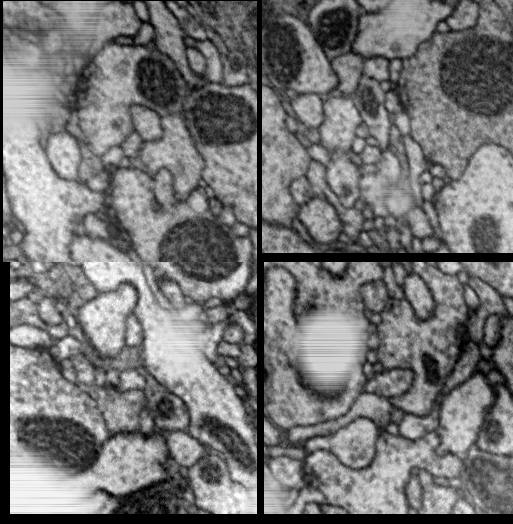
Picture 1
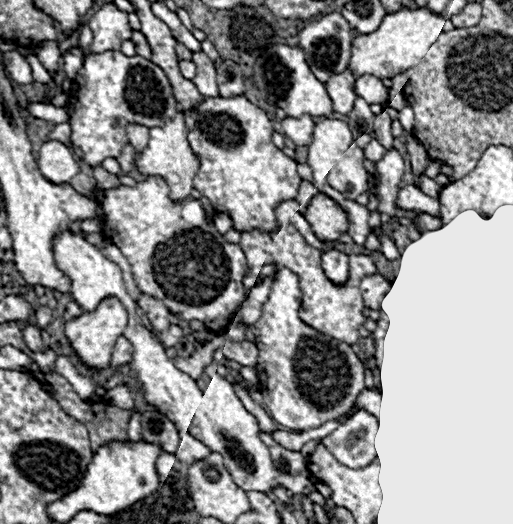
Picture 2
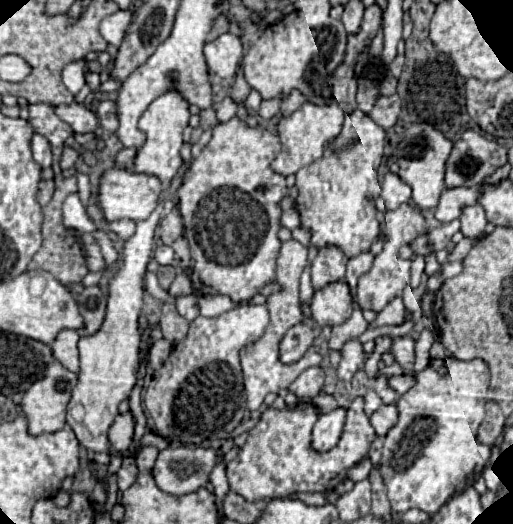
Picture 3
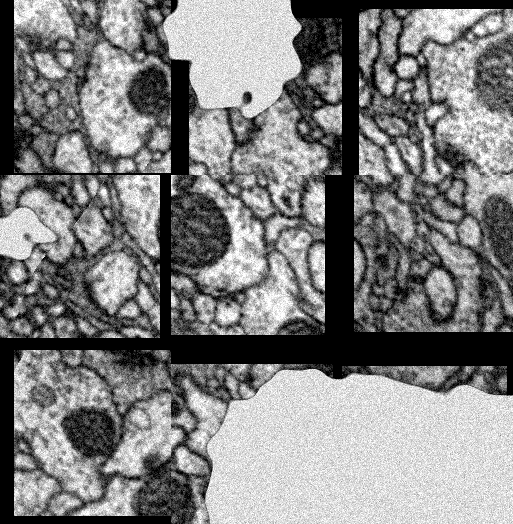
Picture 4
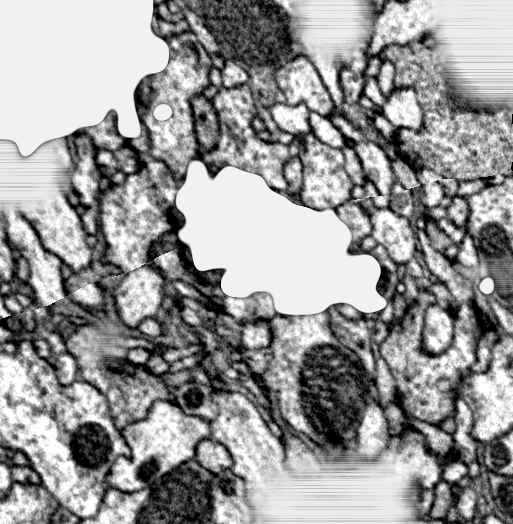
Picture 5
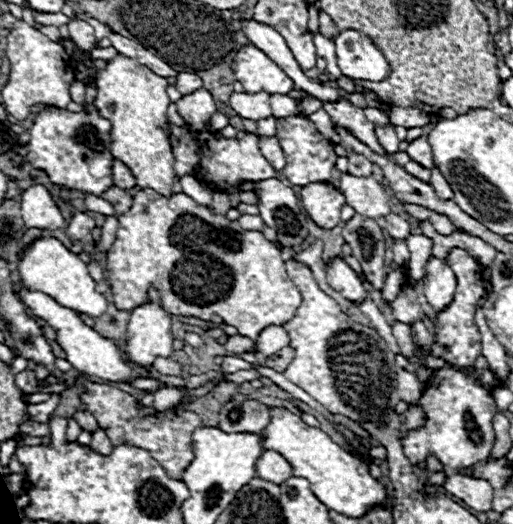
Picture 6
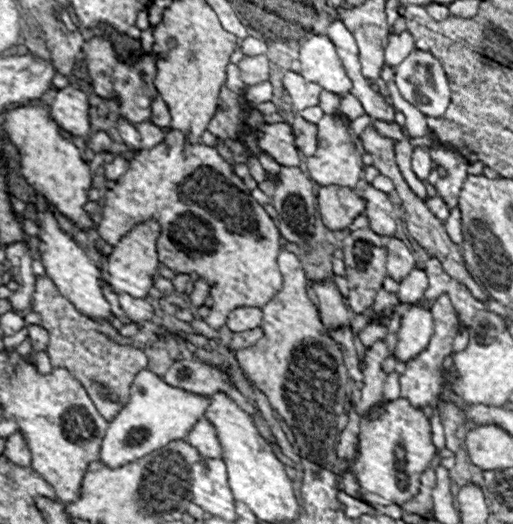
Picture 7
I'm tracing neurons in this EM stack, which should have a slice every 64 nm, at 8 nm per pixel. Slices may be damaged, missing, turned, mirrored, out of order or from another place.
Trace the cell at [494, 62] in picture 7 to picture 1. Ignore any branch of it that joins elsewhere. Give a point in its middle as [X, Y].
[465, 89]

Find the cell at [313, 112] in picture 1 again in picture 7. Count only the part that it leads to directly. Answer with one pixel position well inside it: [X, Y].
[304, 95]

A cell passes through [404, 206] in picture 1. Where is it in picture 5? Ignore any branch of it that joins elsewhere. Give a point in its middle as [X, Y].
[434, 191]

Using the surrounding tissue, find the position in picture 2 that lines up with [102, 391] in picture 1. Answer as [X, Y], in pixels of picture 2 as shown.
[87, 413]

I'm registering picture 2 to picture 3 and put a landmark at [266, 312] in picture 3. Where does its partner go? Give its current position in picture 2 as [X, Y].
[293, 272]

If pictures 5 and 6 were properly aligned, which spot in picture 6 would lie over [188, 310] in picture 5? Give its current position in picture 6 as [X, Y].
[196, 340]

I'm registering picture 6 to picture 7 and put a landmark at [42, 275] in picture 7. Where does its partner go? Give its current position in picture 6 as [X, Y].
[72, 368]

